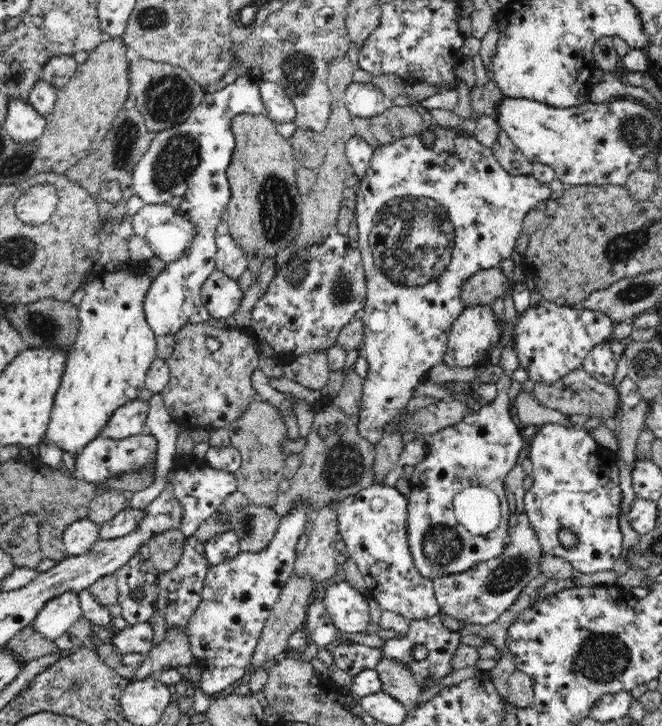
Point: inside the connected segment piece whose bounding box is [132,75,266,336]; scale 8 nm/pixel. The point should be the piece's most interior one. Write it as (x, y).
(186, 167)

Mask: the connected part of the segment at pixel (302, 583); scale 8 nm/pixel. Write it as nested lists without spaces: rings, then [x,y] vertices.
[[[294,574],[285,583],[280,598],[274,608],[272,608],[270,617],[262,629],[258,646],[256,646],[254,654],[252,654],[252,662],[249,664],[250,670],[248,670],[246,678],[257,667],[272,663],[276,655],[288,650],[289,638],[292,631],[303,628],[305,625],[309,608],[308,604],[310,604],[310,596],[312,596],[314,586],[315,584],[308,579],[308,576],[296,576]]]

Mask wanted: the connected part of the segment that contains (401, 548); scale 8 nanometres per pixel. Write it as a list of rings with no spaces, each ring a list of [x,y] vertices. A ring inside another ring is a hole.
[[[374,484],[337,503],[338,539],[360,569],[368,585],[368,595],[383,610],[412,622],[437,616],[441,609],[435,598],[433,580],[421,576],[414,566],[408,548],[407,516],[408,497],[393,486]]]

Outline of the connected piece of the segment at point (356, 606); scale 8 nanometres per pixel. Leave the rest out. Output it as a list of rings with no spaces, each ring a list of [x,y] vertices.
[[[332,584],[324,594],[323,602],[334,626],[342,632],[364,632],[371,623],[369,597],[360,594],[350,584]]]

